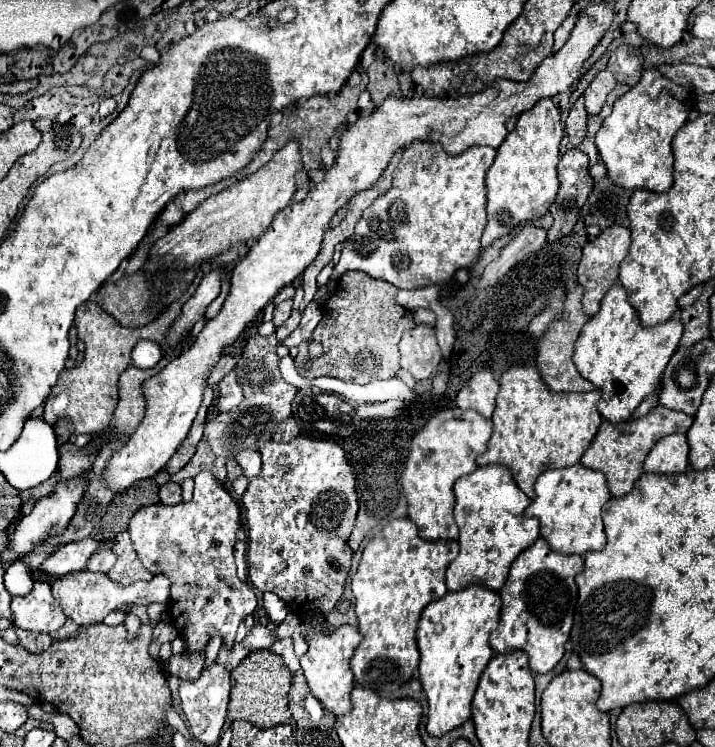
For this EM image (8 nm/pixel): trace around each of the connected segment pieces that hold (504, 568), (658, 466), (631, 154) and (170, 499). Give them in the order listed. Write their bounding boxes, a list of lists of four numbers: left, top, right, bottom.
[[446,465,540,591],[644,433,688,473],[596,69,694,191],[160,481,182,505]]

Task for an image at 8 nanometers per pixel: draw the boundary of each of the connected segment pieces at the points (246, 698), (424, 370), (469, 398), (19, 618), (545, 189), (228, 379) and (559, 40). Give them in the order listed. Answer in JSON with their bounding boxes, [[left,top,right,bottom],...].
[[228,649,292,729],[400,325,442,381],[456,371,498,417],[12,581,66,633],[482,99,562,247],[218,369,244,411],[554,15,576,53]]

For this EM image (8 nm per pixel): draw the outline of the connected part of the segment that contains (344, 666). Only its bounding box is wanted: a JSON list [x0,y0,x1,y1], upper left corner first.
[300,623,362,715]

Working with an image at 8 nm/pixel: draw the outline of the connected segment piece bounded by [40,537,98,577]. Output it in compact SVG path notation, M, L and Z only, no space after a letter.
M92 537L76 543L68 543L66 547L58 547L56 553L48 555L40 565L40 571L58 577L68 575L72 571L82 571L86 569L86 561L96 549L98 549L98 541L94 541Z

